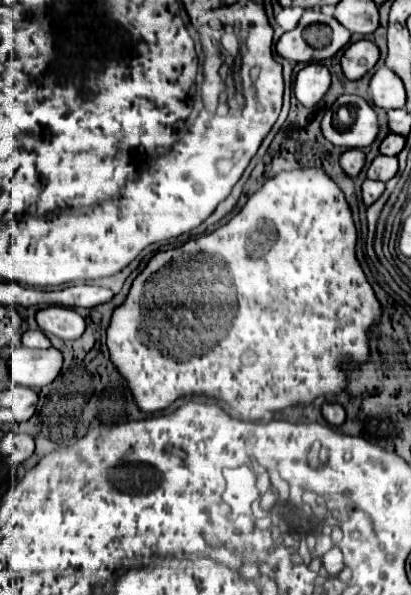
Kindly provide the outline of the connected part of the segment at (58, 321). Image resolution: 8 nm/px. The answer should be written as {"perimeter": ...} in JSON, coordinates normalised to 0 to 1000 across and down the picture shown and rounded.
{"perimeter":[[[109,514],[90,524],[90,545],[109,561],[148,571],[187,571],[207,558],[207,538],[173,518]]]}

